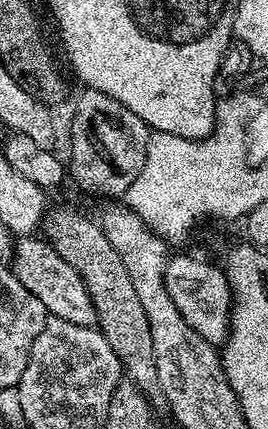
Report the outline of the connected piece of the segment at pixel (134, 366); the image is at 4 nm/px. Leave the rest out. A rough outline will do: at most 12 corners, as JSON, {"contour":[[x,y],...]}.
{"contour":[[50,207],[43,236],[83,278],[96,327],[154,413],[151,325],[100,223]]}

